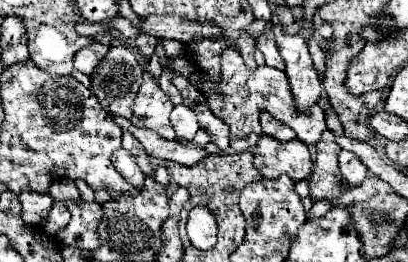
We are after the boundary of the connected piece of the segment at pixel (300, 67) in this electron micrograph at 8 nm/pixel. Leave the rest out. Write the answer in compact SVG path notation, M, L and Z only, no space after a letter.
M273 25L276 43L282 59L286 61L286 75L290 79L290 89L294 95L294 103L298 109L306 109L314 105L322 95L322 81L314 69L308 39L302 35L284 35L281 25Z

